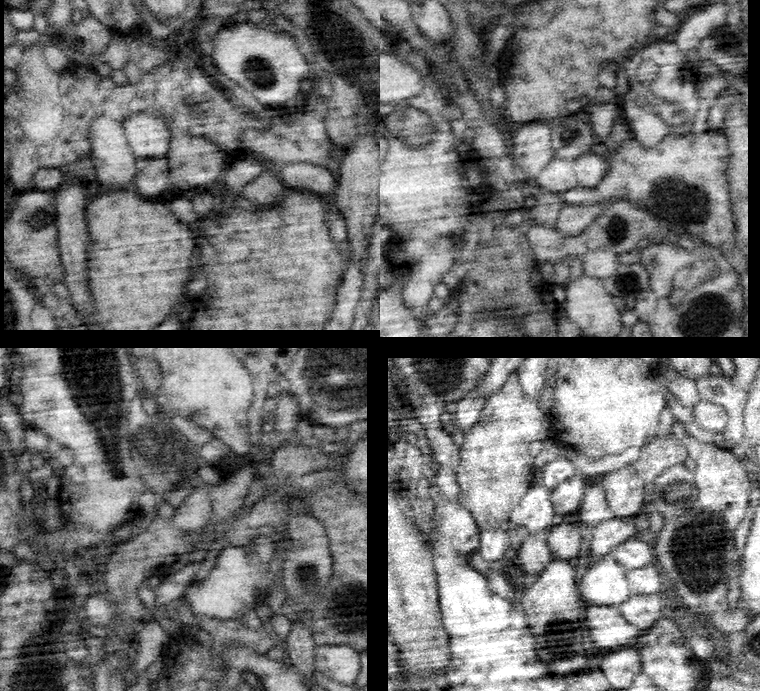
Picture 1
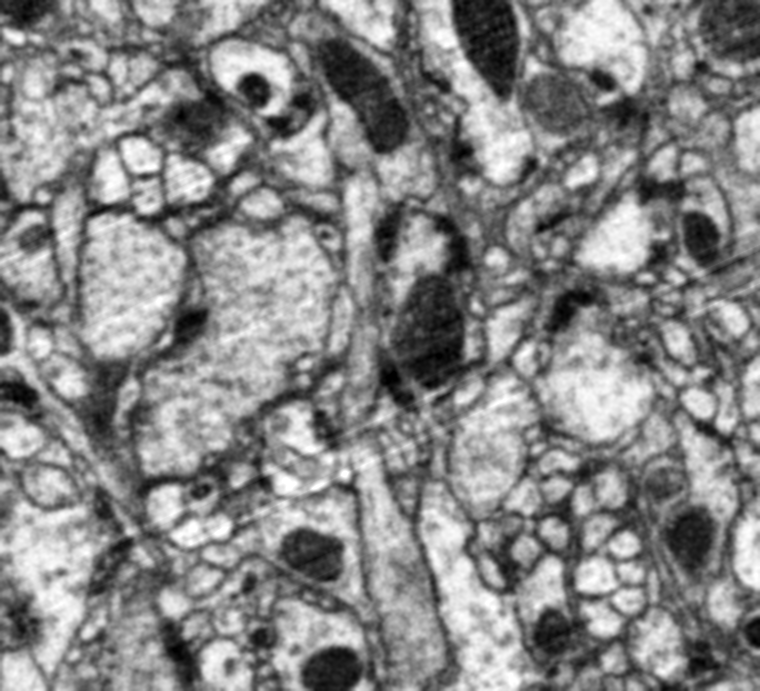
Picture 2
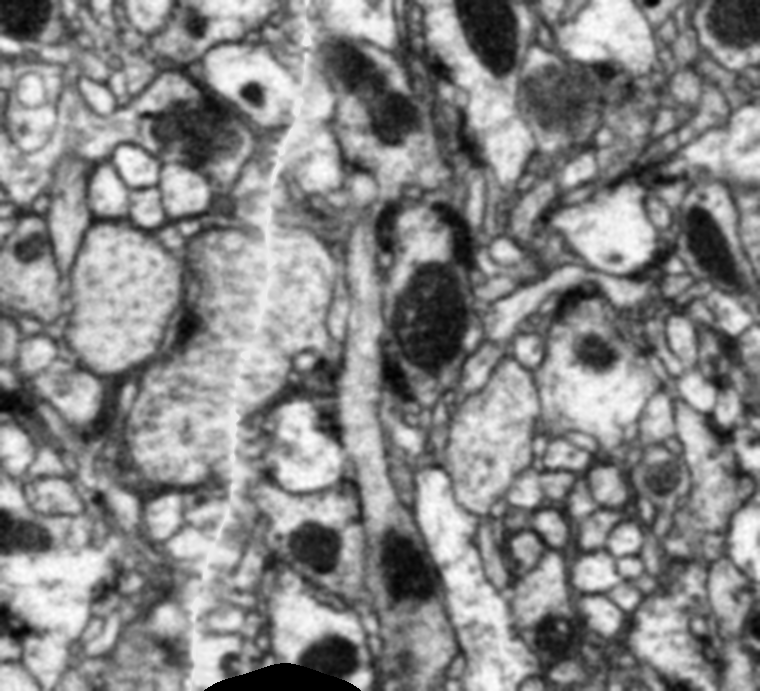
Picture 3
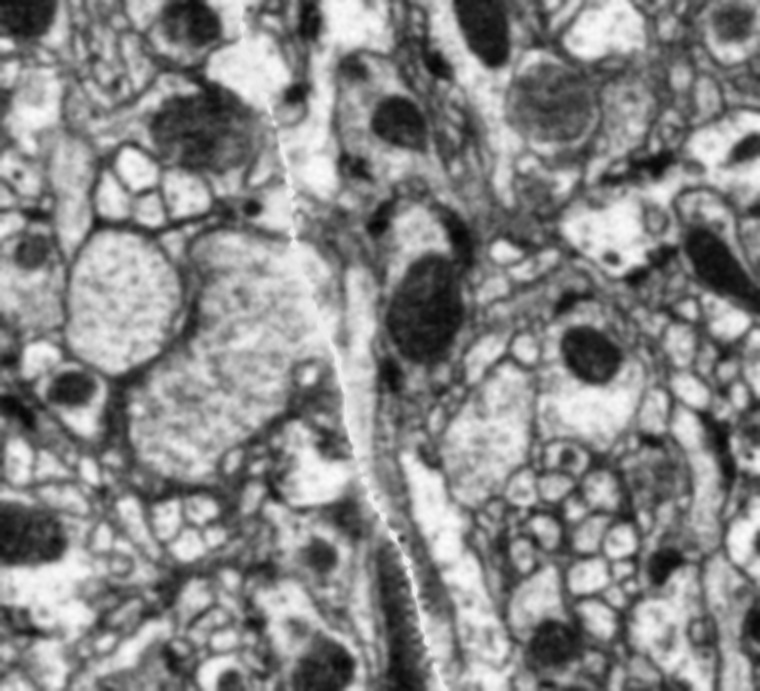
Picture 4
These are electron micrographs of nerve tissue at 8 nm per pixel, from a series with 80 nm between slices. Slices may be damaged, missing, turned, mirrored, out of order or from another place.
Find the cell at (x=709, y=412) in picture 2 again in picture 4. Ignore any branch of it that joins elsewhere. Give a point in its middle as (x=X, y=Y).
(x=686, y=385)

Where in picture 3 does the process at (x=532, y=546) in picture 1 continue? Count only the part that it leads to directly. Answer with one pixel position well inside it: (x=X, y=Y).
(x=526, y=548)

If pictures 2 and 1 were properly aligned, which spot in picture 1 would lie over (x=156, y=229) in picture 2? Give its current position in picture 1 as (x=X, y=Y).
(x=159, y=213)

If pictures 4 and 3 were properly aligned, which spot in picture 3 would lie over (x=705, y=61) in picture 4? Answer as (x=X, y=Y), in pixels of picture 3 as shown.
(x=708, y=61)

